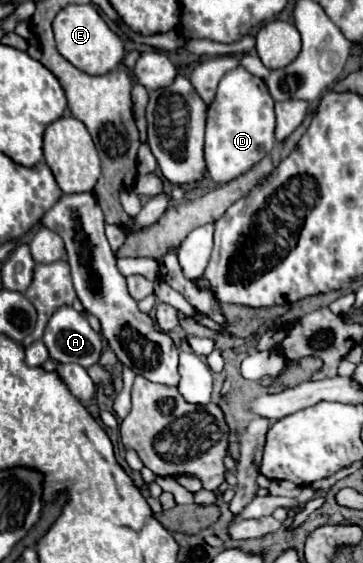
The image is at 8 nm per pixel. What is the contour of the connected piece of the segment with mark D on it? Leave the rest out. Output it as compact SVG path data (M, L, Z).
M242 65L224 73L218 83L214 103L208 107L206 123L206 169L216 183L228 183L244 175L252 165L266 157L274 147L272 129L276 127L274 99L268 93L266 83L248 73Z

